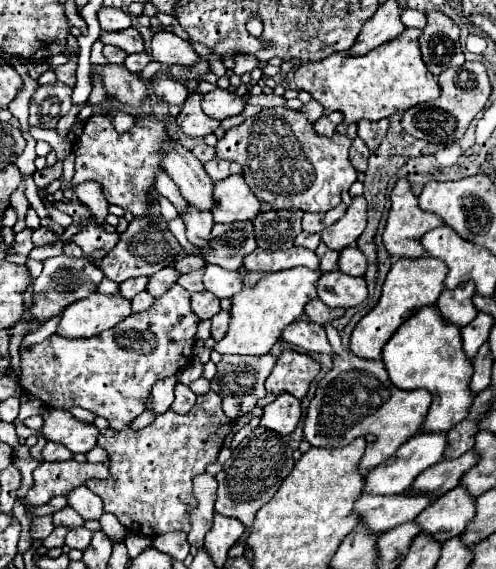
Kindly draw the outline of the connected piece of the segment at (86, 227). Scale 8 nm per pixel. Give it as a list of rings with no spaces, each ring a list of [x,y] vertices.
[[[93,220],[81,222],[79,232],[71,238],[71,242],[75,242],[77,246],[81,246],[83,254],[85,254],[93,264],[97,264],[97,260],[93,258],[93,252],[103,250],[103,252],[107,254],[107,252],[111,252],[111,248],[117,244],[117,240],[119,240],[119,234],[117,234],[117,232],[109,234],[109,232],[105,232],[101,226],[95,226]]]

